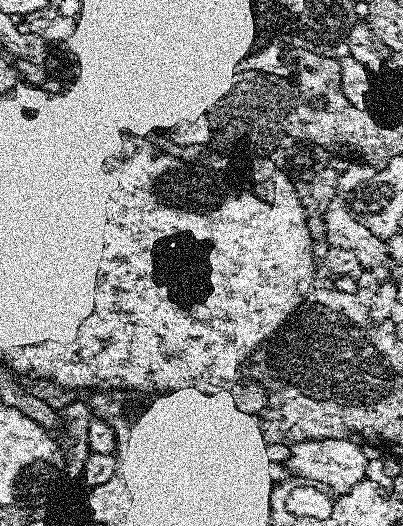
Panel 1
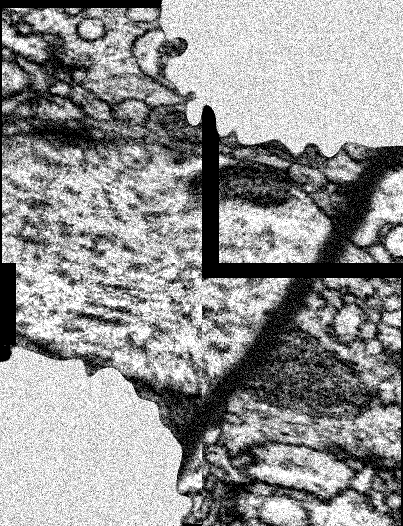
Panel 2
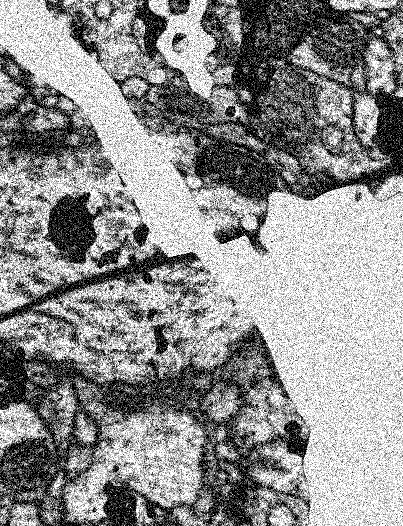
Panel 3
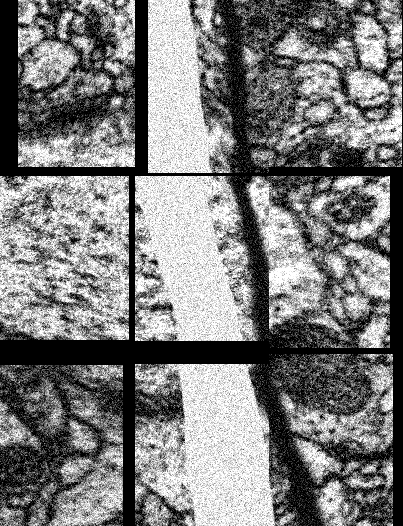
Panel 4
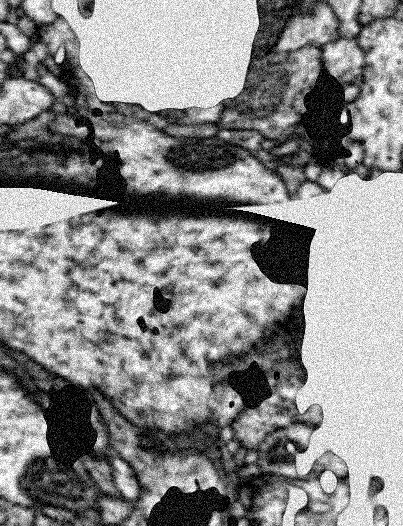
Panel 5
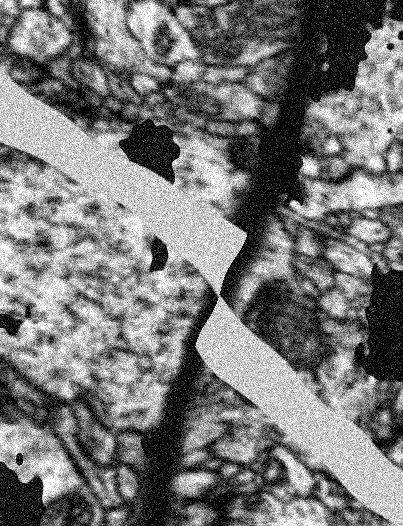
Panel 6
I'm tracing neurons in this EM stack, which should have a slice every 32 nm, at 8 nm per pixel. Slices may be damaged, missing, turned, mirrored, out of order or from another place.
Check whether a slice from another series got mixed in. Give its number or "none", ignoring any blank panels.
none

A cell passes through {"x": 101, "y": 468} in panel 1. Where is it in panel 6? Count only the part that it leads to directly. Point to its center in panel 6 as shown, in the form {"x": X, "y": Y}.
{"x": 115, "y": 518}

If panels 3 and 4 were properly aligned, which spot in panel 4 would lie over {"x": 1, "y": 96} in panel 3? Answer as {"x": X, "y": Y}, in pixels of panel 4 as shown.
{"x": 55, "y": 66}

